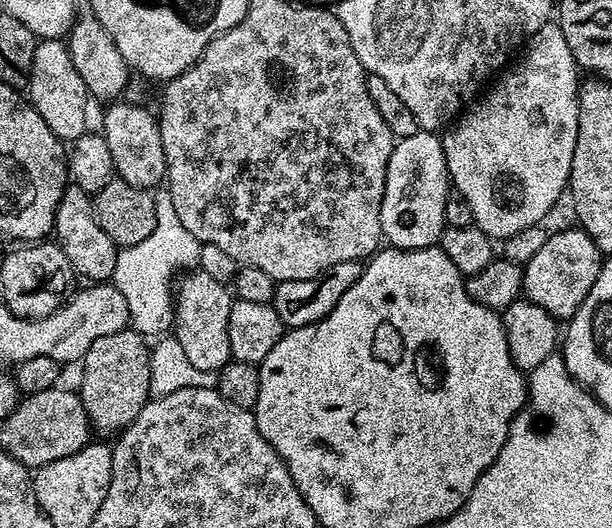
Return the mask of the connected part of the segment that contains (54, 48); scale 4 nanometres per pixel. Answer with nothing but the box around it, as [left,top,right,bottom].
[26,39,90,142]

